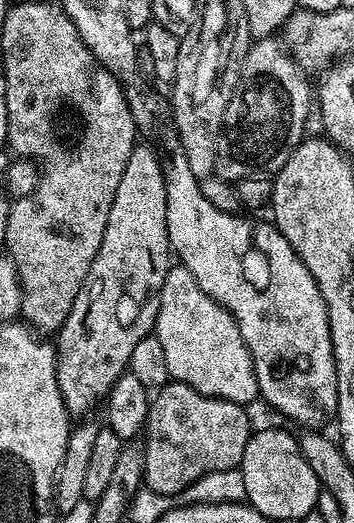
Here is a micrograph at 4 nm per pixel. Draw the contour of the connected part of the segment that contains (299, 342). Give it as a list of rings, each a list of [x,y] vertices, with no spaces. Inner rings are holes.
[[[177,144],[172,145],[171,155],[166,155],[163,175],[167,180],[167,199],[165,200],[165,212],[167,213],[167,235],[171,241],[171,249],[177,255],[178,261],[189,272],[193,272],[193,280],[206,292],[212,300],[220,302],[230,314],[235,317],[235,323],[239,326],[243,339],[245,340],[251,359],[255,364],[255,375],[259,384],[259,393],[262,401],[267,401],[269,405],[276,406],[287,418],[292,418],[295,422],[300,422],[303,428],[323,428],[327,421],[336,417],[337,408],[337,368],[335,367],[335,357],[333,356],[333,344],[331,343],[331,333],[329,332],[329,320],[327,319],[327,305],[319,291],[319,285],[315,282],[315,277],[305,268],[305,264],[300,260],[299,254],[281,236],[281,232],[270,221],[258,222],[258,217],[242,218],[239,212],[213,208],[209,200],[199,187],[200,179],[193,176],[193,171],[189,169],[189,160],[185,160],[185,152]]]

